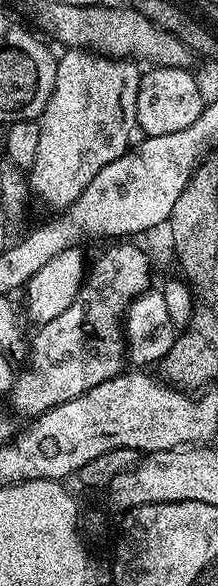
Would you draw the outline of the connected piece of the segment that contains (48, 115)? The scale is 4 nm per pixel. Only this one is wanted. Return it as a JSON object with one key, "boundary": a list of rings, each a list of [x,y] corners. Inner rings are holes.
{"boundary":[[[66,49],[63,54],[58,57],[52,99],[48,99],[37,120],[40,144],[36,163],[28,170],[33,196],[51,205],[54,211],[66,210],[101,169],[130,148],[130,136],[136,133],[138,123],[136,95],[143,75],[143,70],[130,59],[103,57],[85,49]]]}

